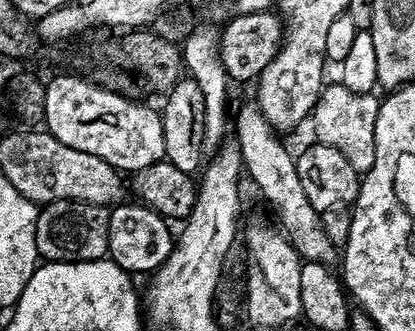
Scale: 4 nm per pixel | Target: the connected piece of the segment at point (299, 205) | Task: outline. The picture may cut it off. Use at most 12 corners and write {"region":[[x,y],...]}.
{"region":[[248,99],[233,117],[245,173],[303,261],[337,246],[309,203],[295,157]]}

